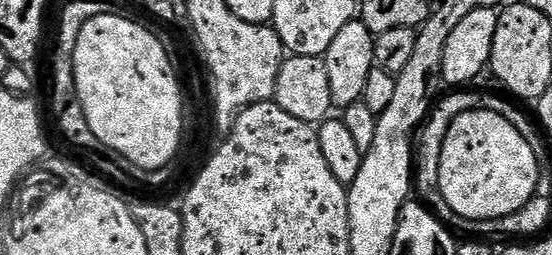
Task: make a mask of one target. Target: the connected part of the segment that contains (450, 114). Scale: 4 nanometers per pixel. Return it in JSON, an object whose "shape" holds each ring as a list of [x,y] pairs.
{"shape":[[[451,90],[448,96],[446,94],[440,95],[434,101],[431,111],[427,114],[427,119],[421,125],[421,131],[417,136],[417,143],[413,148],[414,191],[417,193],[417,196],[419,192],[420,197],[418,196],[418,199],[448,226],[454,225],[457,217],[455,211],[445,202],[445,198],[441,194],[439,175],[441,174],[441,146],[445,142],[445,134],[449,134],[449,126],[453,126],[455,119],[466,112],[489,110],[502,116],[507,116],[509,112],[506,102],[501,97],[494,96],[491,92],[467,91],[471,90]]]}

